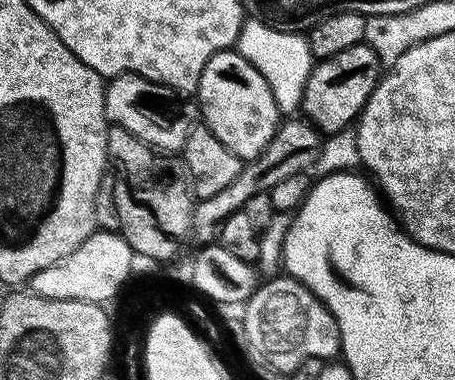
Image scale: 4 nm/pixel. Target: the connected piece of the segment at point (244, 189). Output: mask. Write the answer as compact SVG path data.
M286 118L279 123L276 134L268 146L255 160L243 163L240 174L227 188L220 190L216 200L223 217L233 212L243 211L246 203L253 195L261 192L270 193L284 178L292 178L292 174L309 173L318 163L318 153L322 151L324 143L323 133L319 132L309 120L305 118Z

